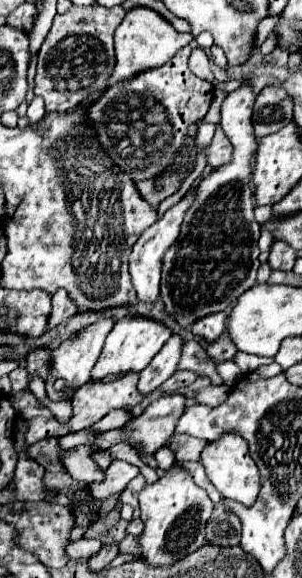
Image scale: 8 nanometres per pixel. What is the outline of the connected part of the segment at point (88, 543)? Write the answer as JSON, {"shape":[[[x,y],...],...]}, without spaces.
{"shape":[[[78,539],[78,541],[70,541],[66,545],[66,555],[70,559],[80,559],[80,557],[86,557],[90,559],[92,555],[96,555],[100,551],[102,543],[98,539]]]}

